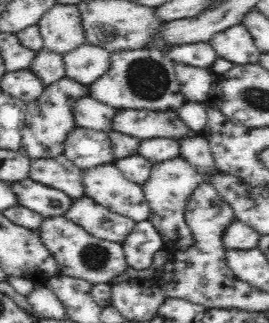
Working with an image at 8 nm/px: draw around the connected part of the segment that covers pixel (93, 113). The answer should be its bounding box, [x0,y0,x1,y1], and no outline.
[70,95,116,133]

